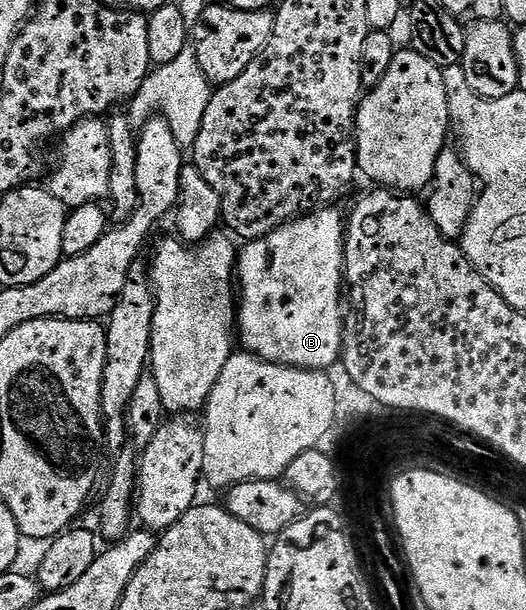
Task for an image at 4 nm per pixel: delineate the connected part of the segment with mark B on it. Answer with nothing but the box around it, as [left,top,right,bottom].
[238,208,346,371]

